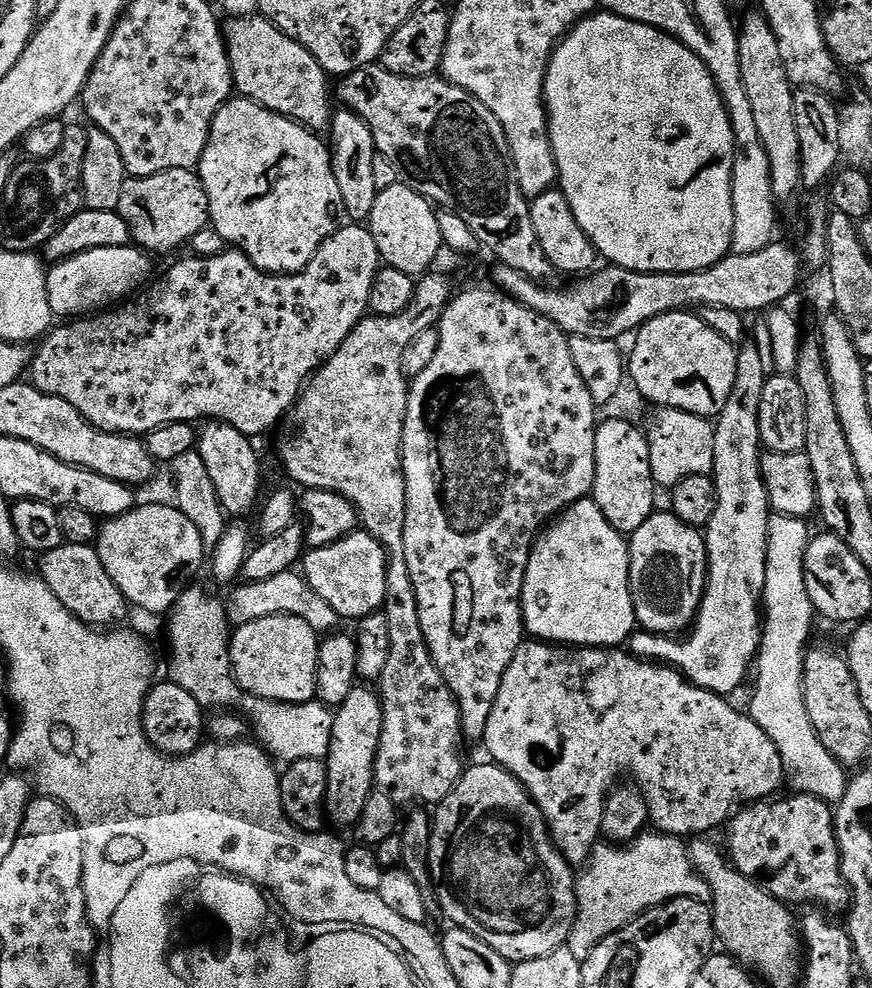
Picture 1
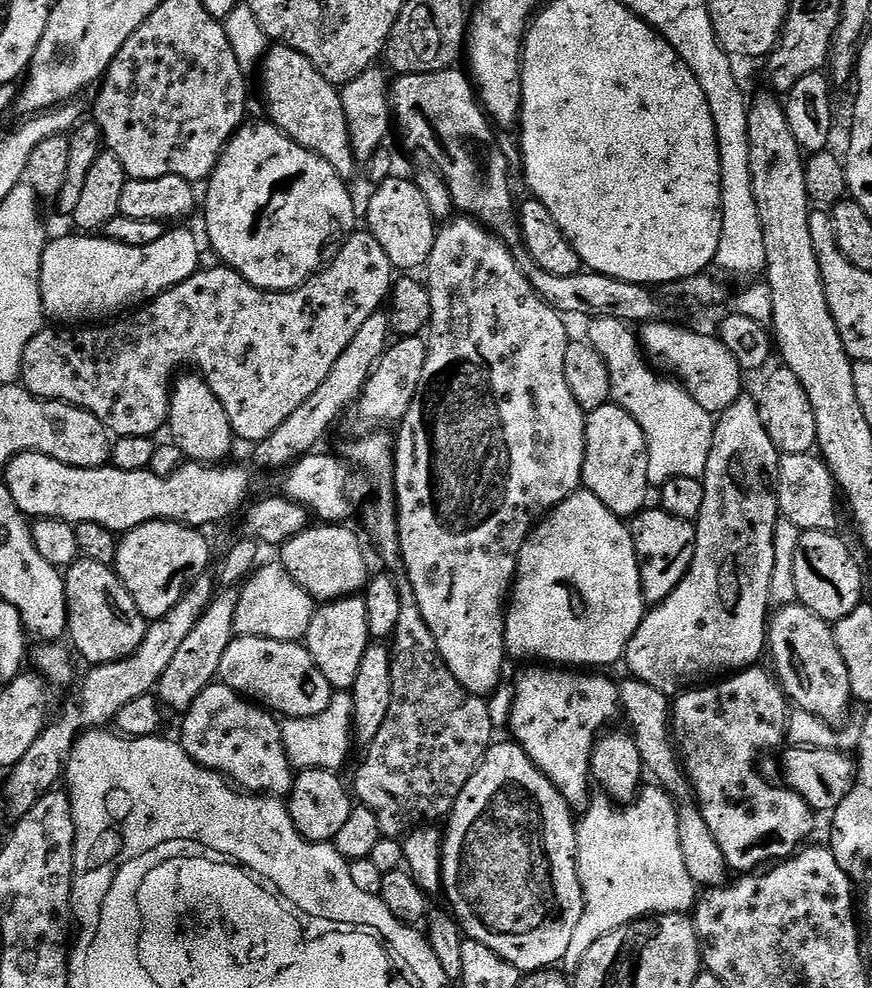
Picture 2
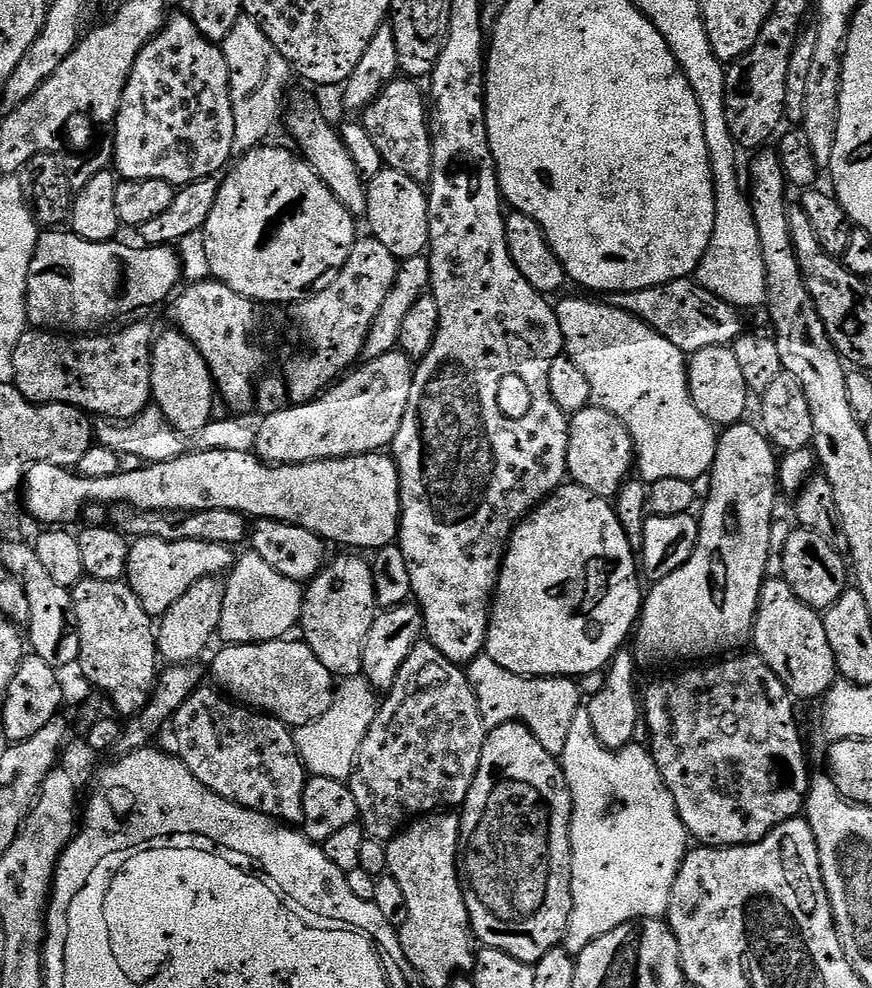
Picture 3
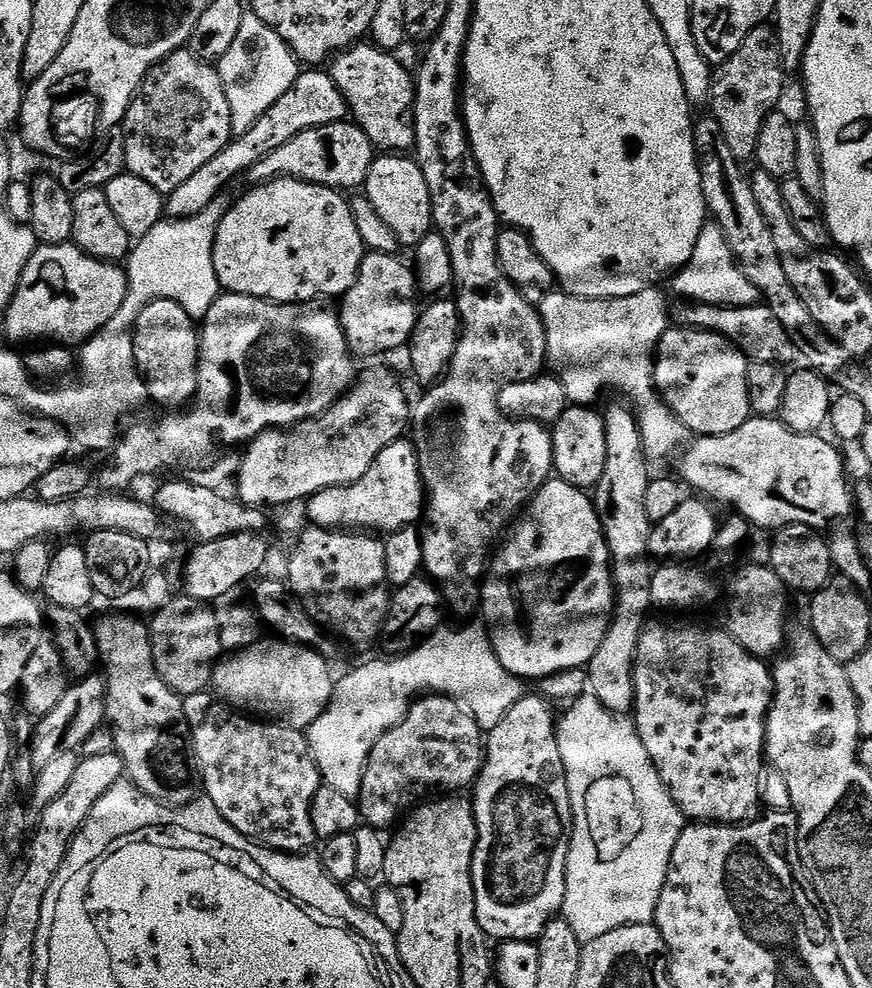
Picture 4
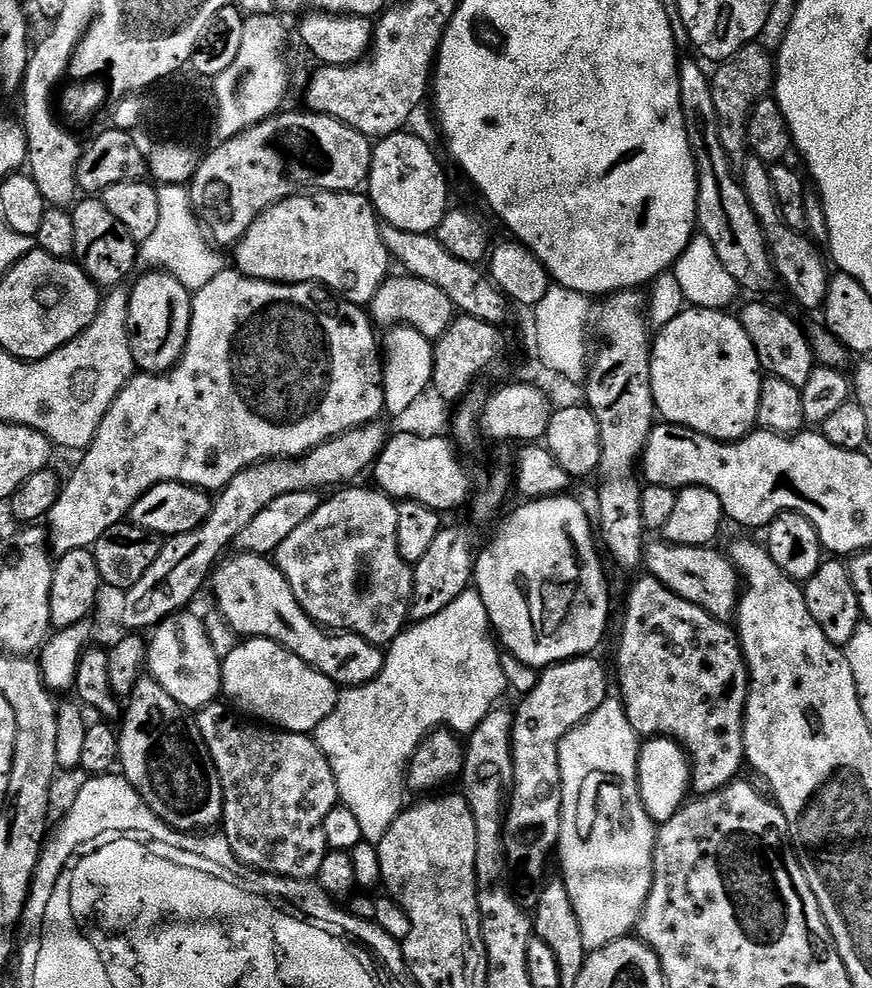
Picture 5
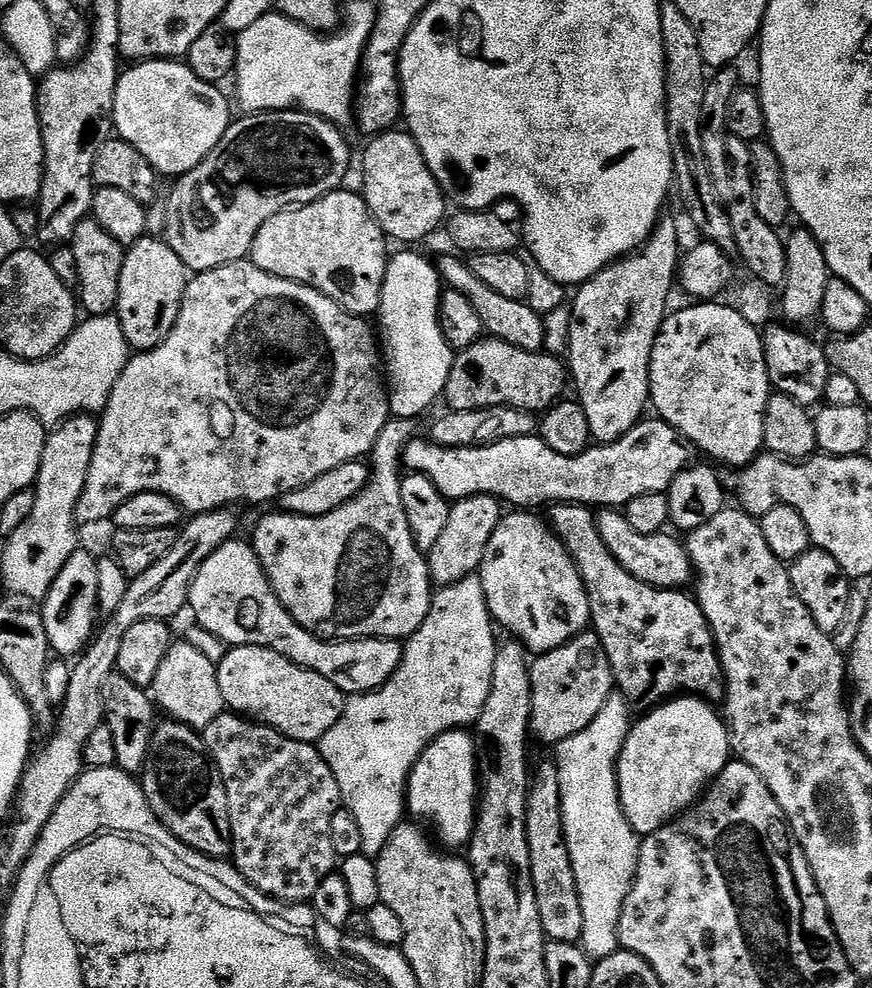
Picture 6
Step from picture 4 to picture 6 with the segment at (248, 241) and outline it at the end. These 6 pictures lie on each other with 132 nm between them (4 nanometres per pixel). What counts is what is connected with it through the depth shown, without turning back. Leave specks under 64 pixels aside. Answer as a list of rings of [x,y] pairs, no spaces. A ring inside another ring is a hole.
[[[344,191],[328,192],[314,202],[274,214],[274,218],[270,218],[270,222],[258,230],[252,243],[250,259],[253,264],[266,270],[266,274],[309,284],[314,290],[334,298],[334,302],[338,302],[338,306],[342,306],[346,312],[368,318],[371,312],[373,315],[380,310],[382,282],[390,259],[389,241],[365,204],[363,195],[356,193],[355,196],[352,192]]]

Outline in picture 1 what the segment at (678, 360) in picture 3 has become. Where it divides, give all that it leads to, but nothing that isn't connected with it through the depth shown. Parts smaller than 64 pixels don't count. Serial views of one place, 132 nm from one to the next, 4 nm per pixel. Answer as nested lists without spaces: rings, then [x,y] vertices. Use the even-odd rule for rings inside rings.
[[[661,408],[652,425],[646,428],[650,446],[650,470],[661,489],[673,488],[682,478],[712,476],[714,473],[714,424],[711,419],[695,416],[677,408]]]

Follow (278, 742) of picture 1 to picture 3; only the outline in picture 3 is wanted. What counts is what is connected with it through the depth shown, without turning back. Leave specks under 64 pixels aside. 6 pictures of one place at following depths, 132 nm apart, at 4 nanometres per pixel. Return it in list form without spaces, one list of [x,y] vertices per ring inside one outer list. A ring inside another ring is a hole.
[[[363,675],[350,676],[335,689],[332,704],[314,722],[295,729],[298,754],[313,776],[347,781],[356,768],[356,755],[378,711],[378,693]]]

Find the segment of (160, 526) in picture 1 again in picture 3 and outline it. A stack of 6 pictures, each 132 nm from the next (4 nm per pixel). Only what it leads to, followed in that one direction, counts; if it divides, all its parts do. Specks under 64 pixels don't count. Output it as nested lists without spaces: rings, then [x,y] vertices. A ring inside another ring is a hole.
[[[142,536],[131,541],[132,550],[128,559],[126,582],[138,594],[142,606],[148,615],[159,618],[194,586],[194,582],[204,580],[208,576],[219,577],[233,567],[233,549],[227,544],[214,542],[170,542],[162,538]]]

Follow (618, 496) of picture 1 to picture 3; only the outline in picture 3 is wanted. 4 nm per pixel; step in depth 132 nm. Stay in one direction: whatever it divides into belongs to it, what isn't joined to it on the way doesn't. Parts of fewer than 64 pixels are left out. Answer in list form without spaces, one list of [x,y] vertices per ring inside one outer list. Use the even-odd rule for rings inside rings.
[[[589,406],[581,412],[571,413],[568,433],[568,476],[571,483],[581,484],[595,496],[619,496],[621,488],[634,472],[634,449],[626,426],[622,426],[614,414]]]

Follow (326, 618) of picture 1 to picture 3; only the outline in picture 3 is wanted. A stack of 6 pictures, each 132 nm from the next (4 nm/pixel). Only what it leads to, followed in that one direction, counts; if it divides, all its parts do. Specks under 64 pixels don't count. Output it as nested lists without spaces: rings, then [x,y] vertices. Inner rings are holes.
[[[247,551],[227,577],[219,635],[228,644],[262,644],[283,639],[299,625],[303,593],[296,580],[279,574],[256,552]]]

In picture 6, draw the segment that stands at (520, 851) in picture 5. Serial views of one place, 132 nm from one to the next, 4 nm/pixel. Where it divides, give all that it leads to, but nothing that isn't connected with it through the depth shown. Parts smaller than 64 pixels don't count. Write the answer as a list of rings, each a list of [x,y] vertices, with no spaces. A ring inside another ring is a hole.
[[[579,632],[569,644],[558,646],[549,652],[539,653],[531,661],[532,673],[532,727],[531,735],[544,744],[555,746],[566,738],[578,734],[606,704],[606,698],[614,694],[612,667],[606,658],[606,650],[596,633]]]

